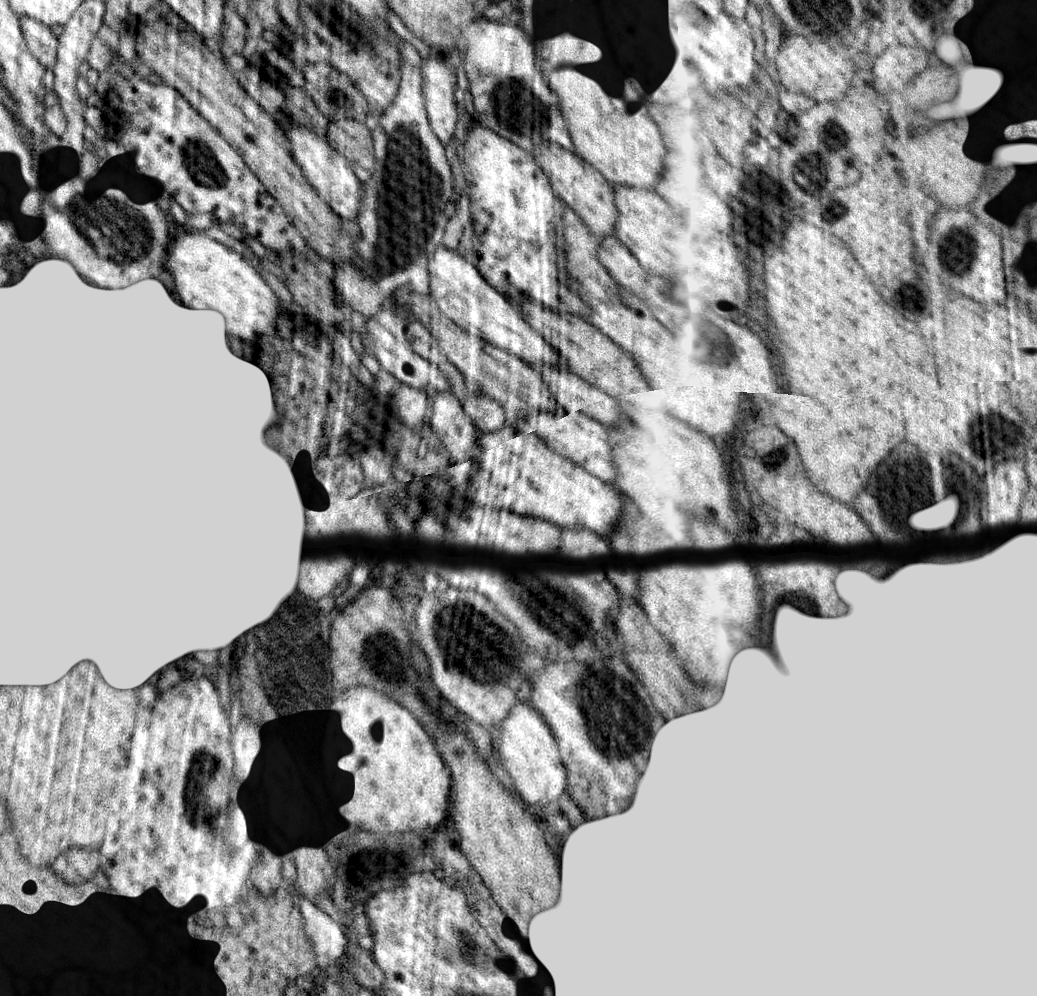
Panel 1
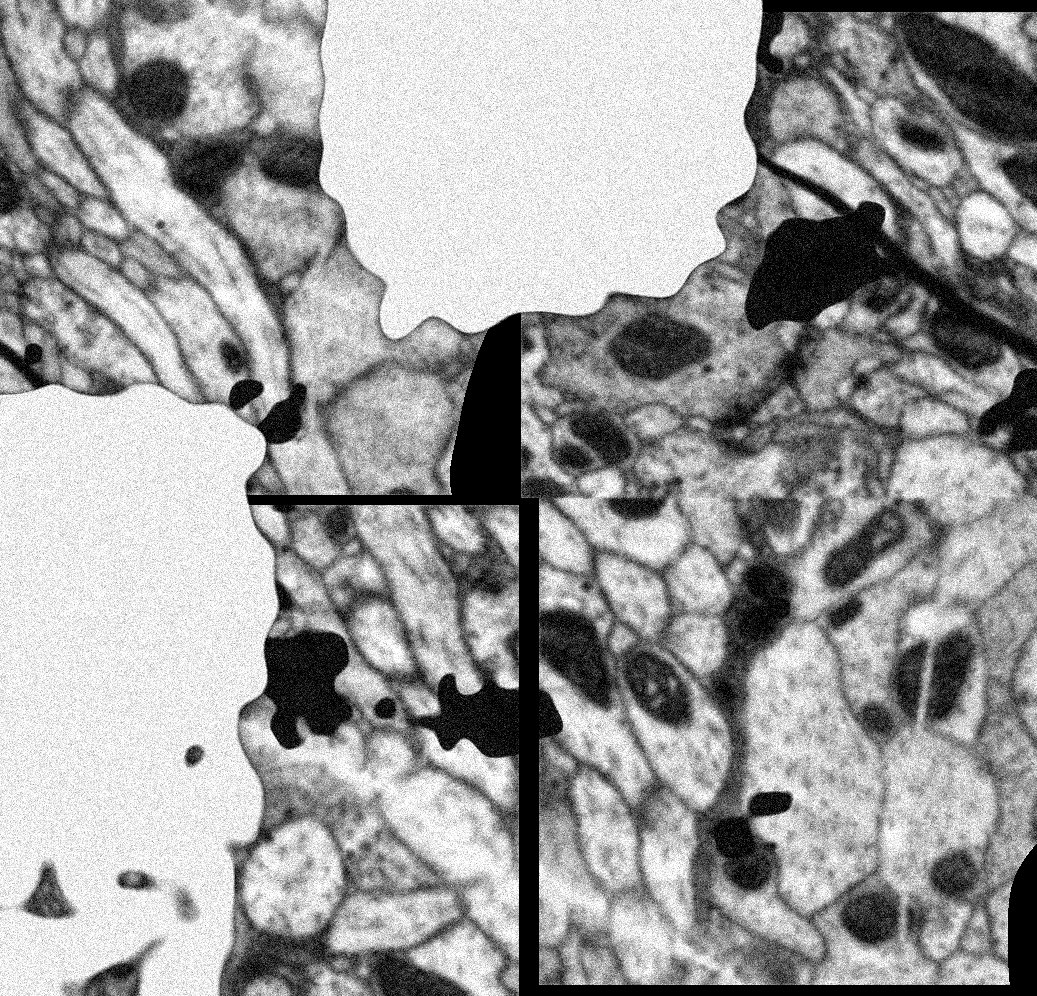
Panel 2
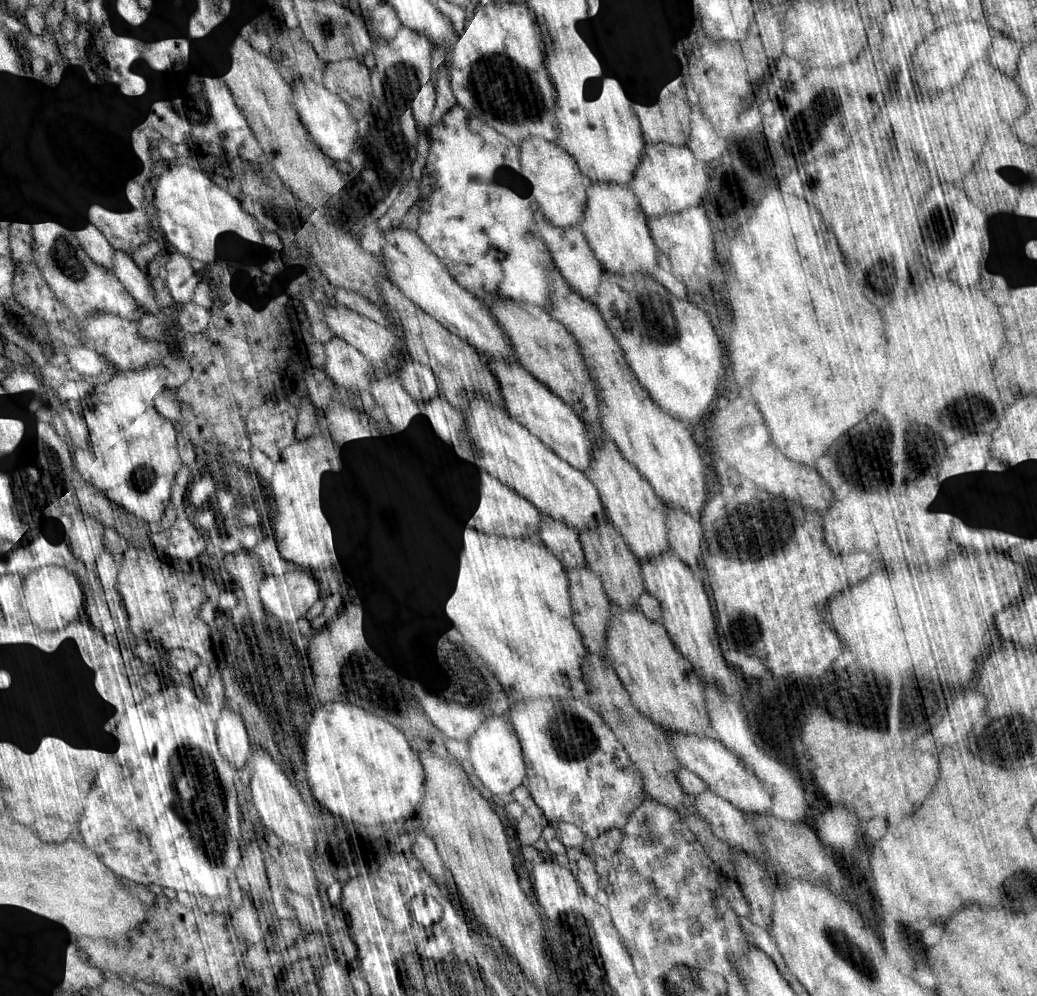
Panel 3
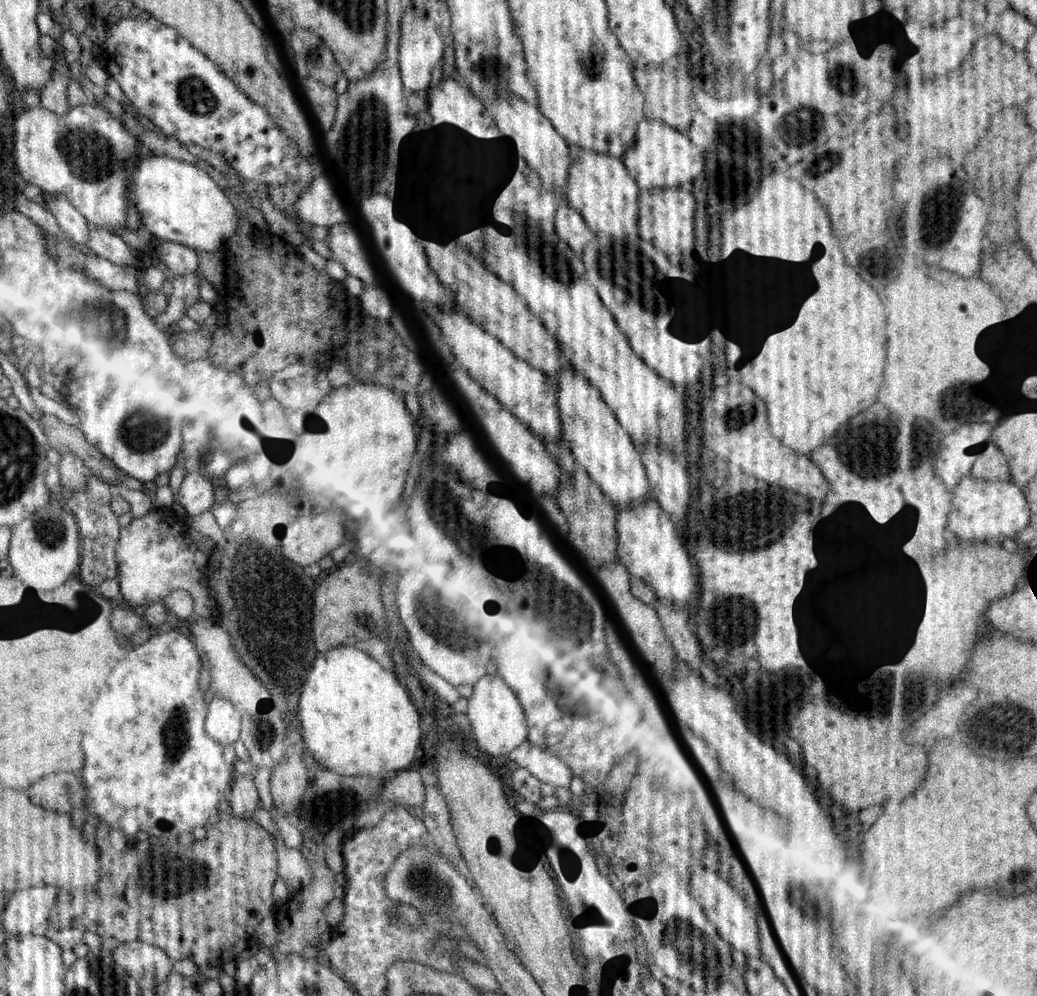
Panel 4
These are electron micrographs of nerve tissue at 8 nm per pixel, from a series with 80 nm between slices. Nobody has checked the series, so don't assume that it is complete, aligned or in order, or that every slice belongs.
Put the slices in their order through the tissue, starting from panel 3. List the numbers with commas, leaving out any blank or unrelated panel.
3, 1, 4, 2

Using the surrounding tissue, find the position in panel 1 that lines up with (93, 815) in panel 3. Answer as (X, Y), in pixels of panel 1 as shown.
(112, 843)

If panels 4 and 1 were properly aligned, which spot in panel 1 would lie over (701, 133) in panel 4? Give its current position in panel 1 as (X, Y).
(716, 181)

